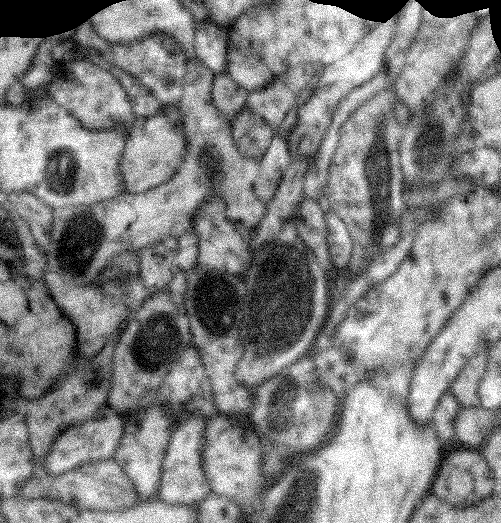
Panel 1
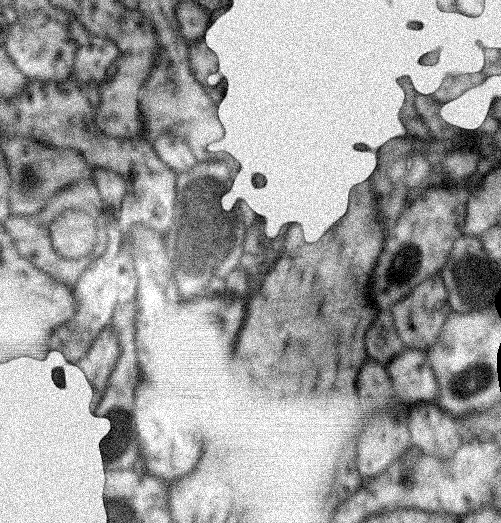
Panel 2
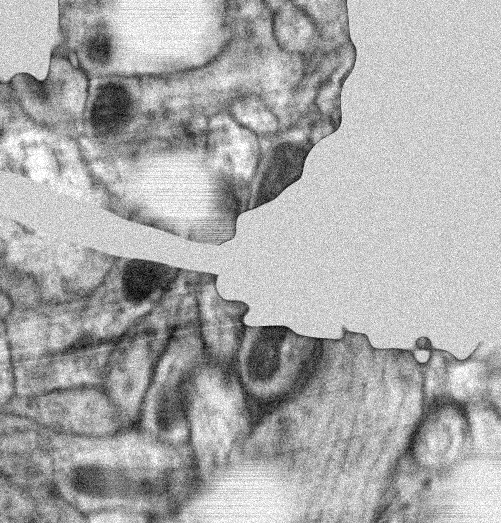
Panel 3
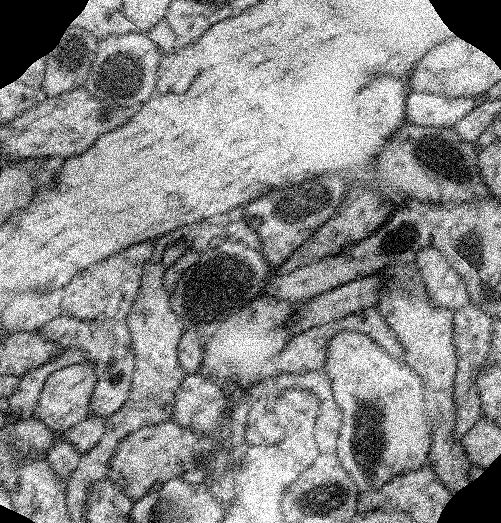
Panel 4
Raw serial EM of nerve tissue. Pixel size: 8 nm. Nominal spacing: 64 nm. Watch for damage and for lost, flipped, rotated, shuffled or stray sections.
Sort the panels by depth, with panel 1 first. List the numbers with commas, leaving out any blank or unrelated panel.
1, 3, 2, 4

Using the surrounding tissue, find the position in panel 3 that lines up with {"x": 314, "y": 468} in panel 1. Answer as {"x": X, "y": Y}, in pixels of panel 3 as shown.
{"x": 292, "y": 418}

